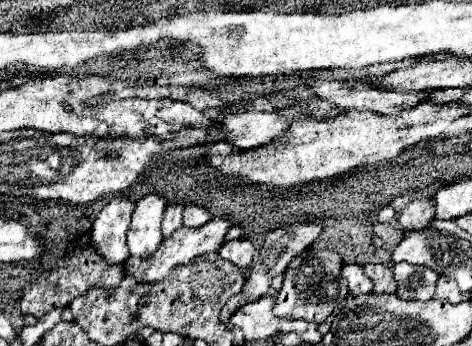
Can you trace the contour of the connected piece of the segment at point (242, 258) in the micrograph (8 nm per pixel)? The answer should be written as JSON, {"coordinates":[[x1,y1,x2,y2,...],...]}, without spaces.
{"coordinates":[[243,238,225,242,223,248,221,248,221,258,233,262,241,270,247,268,253,262,253,254,255,254,253,244,249,240,243,240]]}

